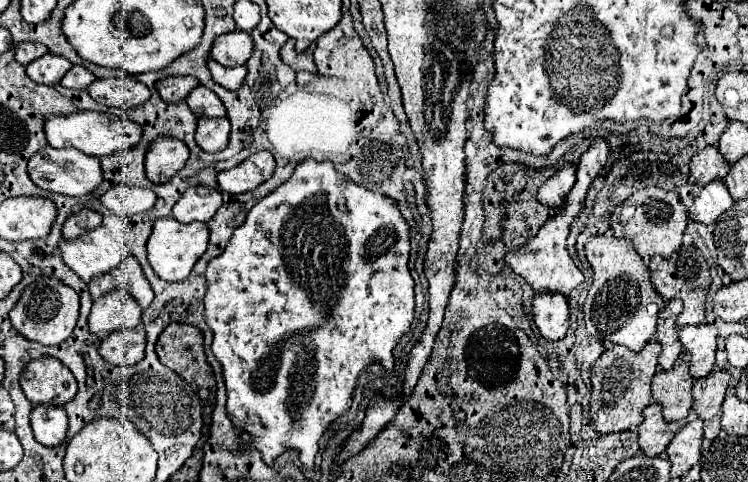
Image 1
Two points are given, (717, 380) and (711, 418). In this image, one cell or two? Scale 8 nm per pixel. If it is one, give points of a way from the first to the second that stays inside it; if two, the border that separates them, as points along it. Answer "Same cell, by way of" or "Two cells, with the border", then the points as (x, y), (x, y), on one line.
Same cell, by way of (703, 410)

